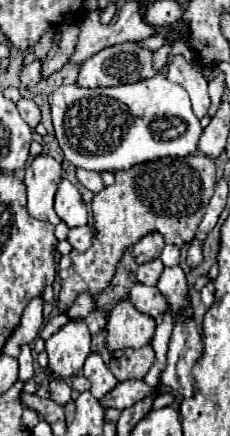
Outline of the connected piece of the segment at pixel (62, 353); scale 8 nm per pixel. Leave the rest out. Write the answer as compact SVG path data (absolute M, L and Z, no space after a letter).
M79 319L69 321L45 341L45 351L53 377L69 379L77 375L87 355L91 353L91 335L87 331L87 325Z

